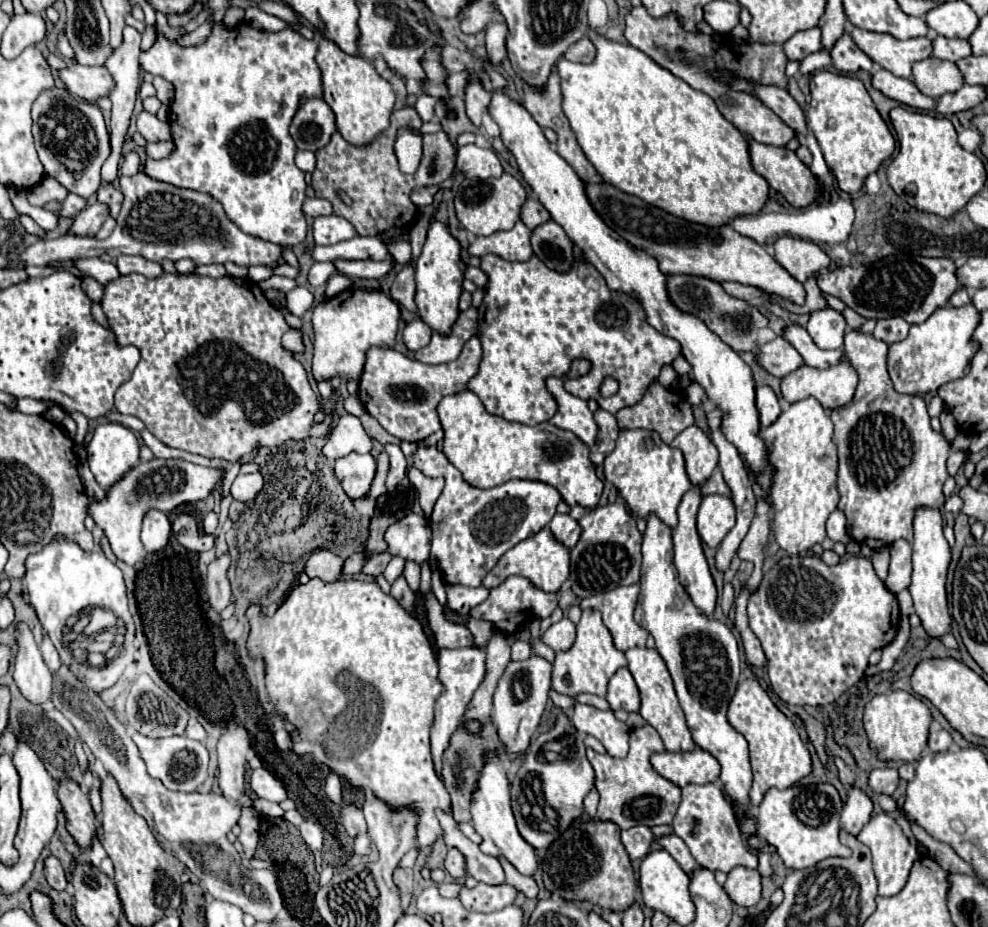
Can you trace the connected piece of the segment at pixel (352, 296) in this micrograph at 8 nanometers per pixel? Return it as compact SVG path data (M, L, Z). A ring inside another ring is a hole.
M347 289L313 309L313 329L315 329L315 355L313 355L313 375L317 381L331 379L335 375L359 381L365 353L369 347L393 347L399 325L399 305L383 291L363 291Z

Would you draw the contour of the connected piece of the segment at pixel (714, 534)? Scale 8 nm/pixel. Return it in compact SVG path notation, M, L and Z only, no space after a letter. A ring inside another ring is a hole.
M705 495L699 505L697 531L703 543L719 547L723 537L735 525L735 505L727 495Z

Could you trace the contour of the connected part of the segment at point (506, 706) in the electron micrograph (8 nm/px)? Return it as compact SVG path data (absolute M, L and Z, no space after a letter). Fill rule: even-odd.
M531 655L525 661L511 661L505 673L501 675L493 695L491 719L497 727L499 741L503 743L503 749L511 761L523 755L523 751L529 747L529 741L537 731L537 725L545 711L549 685L551 685L551 663L539 655Z

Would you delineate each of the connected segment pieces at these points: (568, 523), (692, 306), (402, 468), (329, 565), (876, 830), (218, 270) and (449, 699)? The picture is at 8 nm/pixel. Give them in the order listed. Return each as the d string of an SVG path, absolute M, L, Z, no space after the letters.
M555 515L549 523L551 527L551 533L555 535L557 541L561 541L565 547L573 549L575 543L579 541L579 535L581 535L581 527L579 523L571 517L571 515Z
M667 275L667 289L671 301L681 309L693 315L699 315L711 331L715 331L731 349L751 351L757 345L757 331L767 327L767 319L743 299L735 299L723 291L717 281L693 275Z
M385 445L385 453L389 455L389 461L391 461L391 467L389 467L389 477L387 477L387 489L393 491L397 487L397 483L405 477L407 473L407 461L405 461L405 455L401 451L399 445Z
M313 551L311 557L305 561L303 571L309 575L309 579L319 577L321 581L337 581L341 575L341 567L343 567L343 559L337 557L331 551Z
M887 813L873 815L871 821L863 827L863 831L857 835L857 839L863 845L867 845L871 855L873 855L873 869L875 869L875 877L877 877L877 883L879 883L879 895L881 897L897 895L907 883L907 877L909 877L913 861L919 857L917 847L909 843L909 839L901 831L901 827Z
M221 264L197 265L194 273L212 278L220 278L227 275L225 267Z
M463 647L463 649L439 649L437 653L437 665L439 665L439 681L443 685L443 693L435 701L435 721L431 727L431 755L435 761L435 771L441 777L443 769L443 751L447 749L447 743L455 729L459 727L467 701L473 697L477 687L483 683L487 669L485 669L485 651L475 647Z

